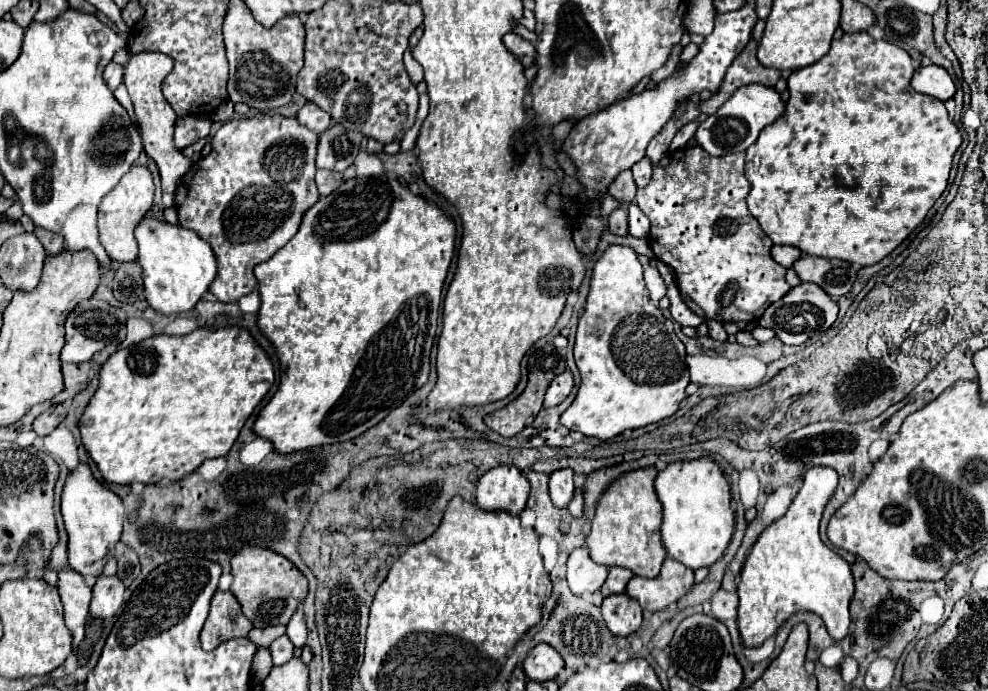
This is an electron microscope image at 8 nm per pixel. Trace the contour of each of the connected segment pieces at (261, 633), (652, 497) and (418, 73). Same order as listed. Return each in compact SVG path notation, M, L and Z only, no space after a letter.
M272 626L272 628L254 628L250 632L250 640L256 644L256 646L264 646L268 648L278 636L284 634L284 626Z
M654 466L638 468L620 474L606 486L598 498L596 514L592 518L592 532L586 540L590 558L596 564L604 564L608 568L622 566L644 578L654 578L660 572L666 550L660 542L662 506L652 486L656 474L658 470Z
M410 52L404 54L404 64L406 64L406 72L408 72L408 76L410 76L410 80L412 80L414 84L418 84L420 80L424 80L424 70L422 70L422 66L412 58Z

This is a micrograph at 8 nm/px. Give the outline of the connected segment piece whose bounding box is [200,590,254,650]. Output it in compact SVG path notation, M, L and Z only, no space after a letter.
M218 590L210 604L210 614L202 628L200 640L204 650L214 650L230 638L244 638L254 626L242 614L242 608L232 592Z

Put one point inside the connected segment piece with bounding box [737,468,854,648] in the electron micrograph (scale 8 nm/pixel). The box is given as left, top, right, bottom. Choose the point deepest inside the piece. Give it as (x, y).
(788, 569)

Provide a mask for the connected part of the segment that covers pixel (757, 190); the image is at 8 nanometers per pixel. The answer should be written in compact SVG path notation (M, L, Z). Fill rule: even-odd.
M856 32L856 34L844 34L842 38L834 38L832 48L824 58L806 66L806 70L796 70L790 74L790 78L788 78L790 98L786 102L784 114L776 122L768 124L760 132L758 140L746 150L746 178L750 182L750 192L746 196L746 204L748 204L750 214L760 222L762 230L770 236L770 240L774 244L790 244L810 256L840 258L846 262L856 262L860 266L872 266L872 264L880 262L884 256L888 256L926 218L926 212L934 206L934 202L946 190L950 168L952 168L952 158L954 158L954 152L958 150L958 146L962 144L962 136L960 136L960 130L956 128L956 124L950 120L942 100L918 94L910 86L912 72L914 72L912 58L906 50L902 50L900 46L890 44L886 40L874 40L866 32Z

